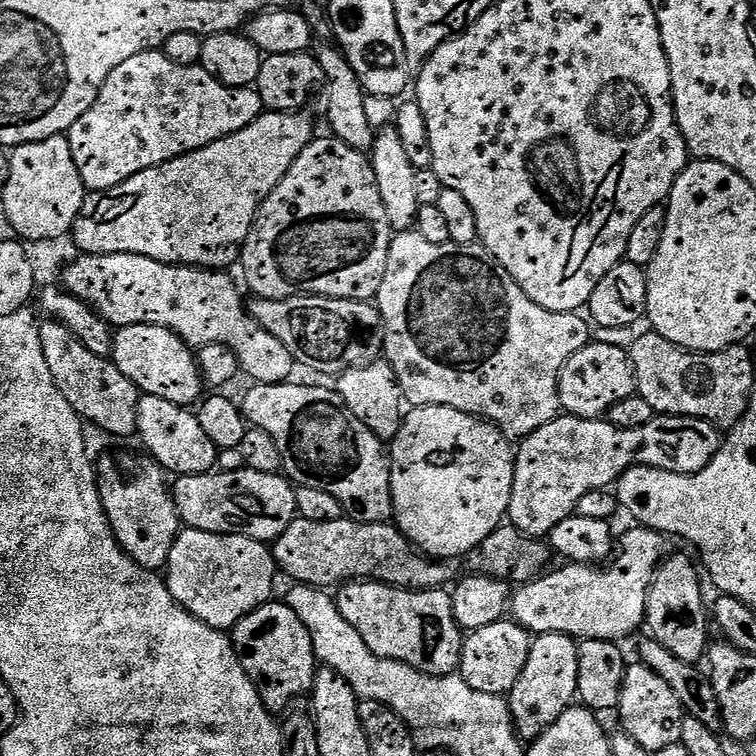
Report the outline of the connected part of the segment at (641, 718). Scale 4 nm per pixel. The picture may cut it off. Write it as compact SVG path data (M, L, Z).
M633 662L625 667L618 715L624 727L621 728L623 735L634 738L634 742L638 742L638 746L645 748L649 754L680 743L686 715L684 707L678 702L678 694L674 694L674 690L670 690L670 686L666 686L666 682L662 682L662 678L644 664Z

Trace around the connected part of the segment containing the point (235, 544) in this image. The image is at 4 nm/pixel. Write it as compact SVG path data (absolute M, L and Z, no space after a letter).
M185 527L170 550L166 579L170 594L174 594L174 598L187 612L206 622L206 626L227 633L238 622L242 622L242 618L273 599L272 583L276 580L276 572L278 573L278 561L273 558L271 547L267 543L250 537L206 534L202 530Z

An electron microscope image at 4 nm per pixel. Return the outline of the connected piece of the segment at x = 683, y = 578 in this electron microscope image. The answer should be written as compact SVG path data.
M672 556L663 561L656 569L656 577L650 586L648 595L648 614L646 628L651 639L657 640L674 658L682 658L682 662L699 665L705 659L710 637L710 608L704 604L704 588L700 585L702 572L692 565L688 556Z

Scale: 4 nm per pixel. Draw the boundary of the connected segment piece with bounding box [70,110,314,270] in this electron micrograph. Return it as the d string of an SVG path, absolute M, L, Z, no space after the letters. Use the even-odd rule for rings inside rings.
M267 110L260 113L260 116L250 126L238 130L234 135L222 138L218 142L210 142L210 146L199 148L193 152L188 152L184 156L174 158L165 164L156 164L152 168L142 170L134 174L134 178L126 178L116 188L102 190L101 192L88 192L84 197L84 205L78 214L76 223L72 225L70 233L71 239L76 239L76 244L80 247L81 253L90 256L109 256L110 254L134 254L135 256L145 256L151 260L157 260L163 264L179 264L189 268L207 268L209 270L228 270L231 264L235 265L240 259L240 251L244 249L246 238L252 229L252 223L256 221L256 215L264 205L264 200L275 188L278 182L294 166L298 154L306 150L306 146L312 143L314 133L312 133L312 120L300 112L269 112Z

